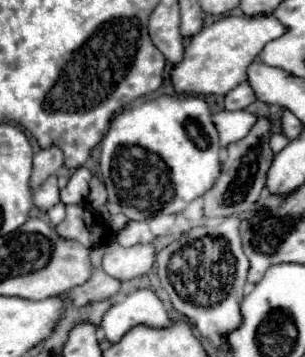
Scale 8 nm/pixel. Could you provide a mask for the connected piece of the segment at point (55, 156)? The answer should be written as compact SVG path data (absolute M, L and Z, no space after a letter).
M51 145L47 149L41 149L33 157L33 175L31 175L31 187L35 189L45 181L49 175L57 173L63 167L63 153L57 145Z

